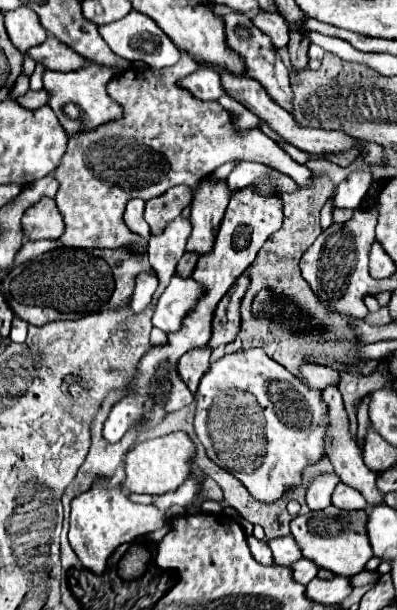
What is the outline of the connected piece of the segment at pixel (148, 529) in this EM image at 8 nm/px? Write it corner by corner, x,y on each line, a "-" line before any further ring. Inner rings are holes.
99,480
99,482
95,482
95,486
91,490
79,494
71,502
69,544
87,570
101,574
107,566
109,556
121,544
131,544
139,538
159,530
161,526
165,526
165,516
159,510
147,508
145,504
131,502
123,488
107,490
107,482

